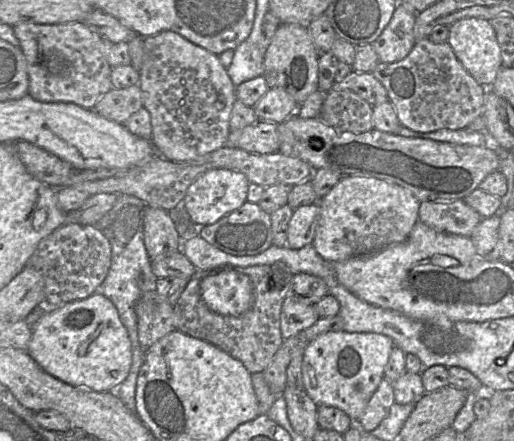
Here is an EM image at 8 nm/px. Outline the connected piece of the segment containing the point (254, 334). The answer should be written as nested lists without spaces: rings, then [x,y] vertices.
[[[285,263],[233,268],[247,275],[252,283],[254,301],[241,315],[221,315],[210,310],[201,298],[200,278],[195,274],[174,305],[174,326],[191,337],[206,341],[239,360],[251,374],[263,372],[283,343],[280,330],[280,314],[290,289],[293,274]]]

